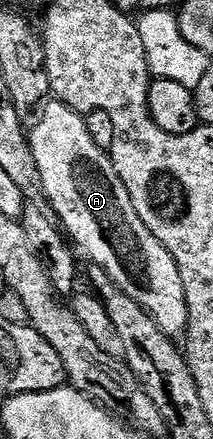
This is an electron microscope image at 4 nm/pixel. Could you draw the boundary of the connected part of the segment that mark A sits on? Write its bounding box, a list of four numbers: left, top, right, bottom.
[29,101,187,337]

